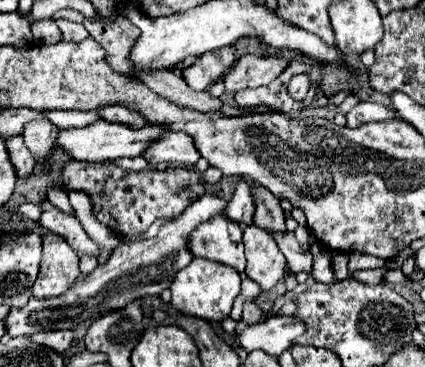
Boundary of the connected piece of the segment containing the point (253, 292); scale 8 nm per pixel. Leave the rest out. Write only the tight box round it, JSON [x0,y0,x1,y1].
[229,280,261,322]

